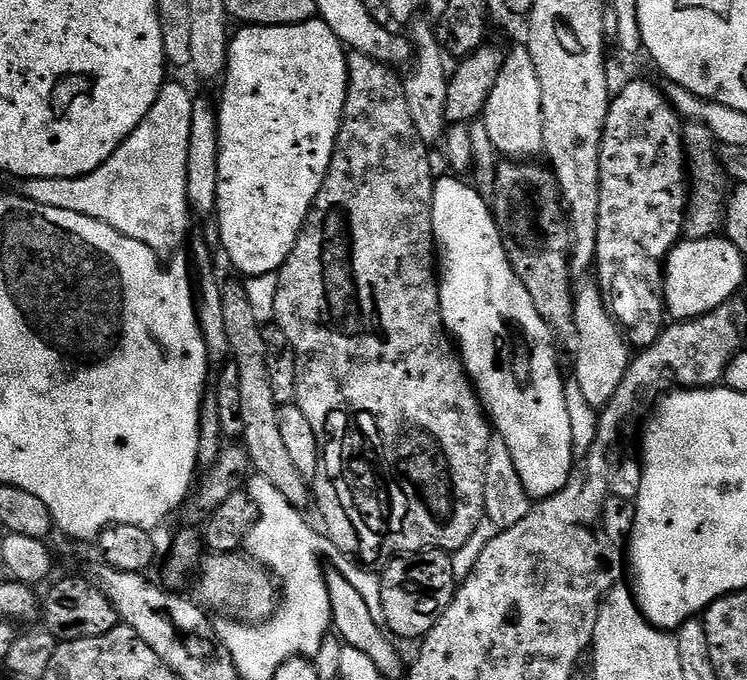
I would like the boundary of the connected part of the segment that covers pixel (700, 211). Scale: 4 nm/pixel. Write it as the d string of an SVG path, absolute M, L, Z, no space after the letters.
M687 121L684 124L683 138L690 181L688 211L684 213L683 239L705 240L721 231L730 195L730 177L722 170L722 152L718 147L716 135L705 124Z

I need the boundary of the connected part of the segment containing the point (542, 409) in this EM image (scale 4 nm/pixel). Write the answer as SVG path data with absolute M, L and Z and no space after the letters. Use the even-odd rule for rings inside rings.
M447 174L435 181L434 202L432 203L432 221L434 222L434 234L436 235L436 247L438 249L438 279L440 281L440 309L444 326L452 337L461 360L464 362L464 369L468 371L468 378L472 381L484 406L485 413L494 429L495 435L501 436L510 446L510 458L514 458L514 470L518 470L518 478L522 478L522 486L526 494L532 497L533 501L545 500L548 496L558 494L562 486L570 478L574 467L574 457L572 454L572 439L570 438L570 413L566 410L566 394L564 393L565 377L560 377L560 372L556 369L556 355L558 349L552 339L552 332L542 322L542 314L534 310L534 302L530 294L526 294L526 286L518 278L518 274L512 268L512 263L508 261L508 252L504 248L504 240L500 236L500 228L496 225L496 217L490 207L489 201L483 200L480 193L476 191L471 183L463 184L463 179L455 175Z

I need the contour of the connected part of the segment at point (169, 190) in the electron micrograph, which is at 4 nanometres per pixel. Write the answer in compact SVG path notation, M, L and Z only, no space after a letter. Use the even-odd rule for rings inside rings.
M165 83L158 102L142 118L142 122L114 150L105 164L95 168L85 176L74 178L38 178L23 181L22 195L25 200L33 200L42 206L54 206L54 210L66 210L79 216L110 226L123 236L134 238L157 254L172 254L176 248L189 239L188 195L186 194L186 154L190 150L190 118L192 117L193 93L190 94L180 84Z

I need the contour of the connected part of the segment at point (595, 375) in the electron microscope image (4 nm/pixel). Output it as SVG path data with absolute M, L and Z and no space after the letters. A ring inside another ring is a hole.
M595 283L588 284L576 292L574 306L574 326L576 327L576 376L574 383L580 391L580 399L591 408L603 410L614 398L614 390L622 386L622 378L630 363L630 345L624 339L619 324L613 318L605 293Z

